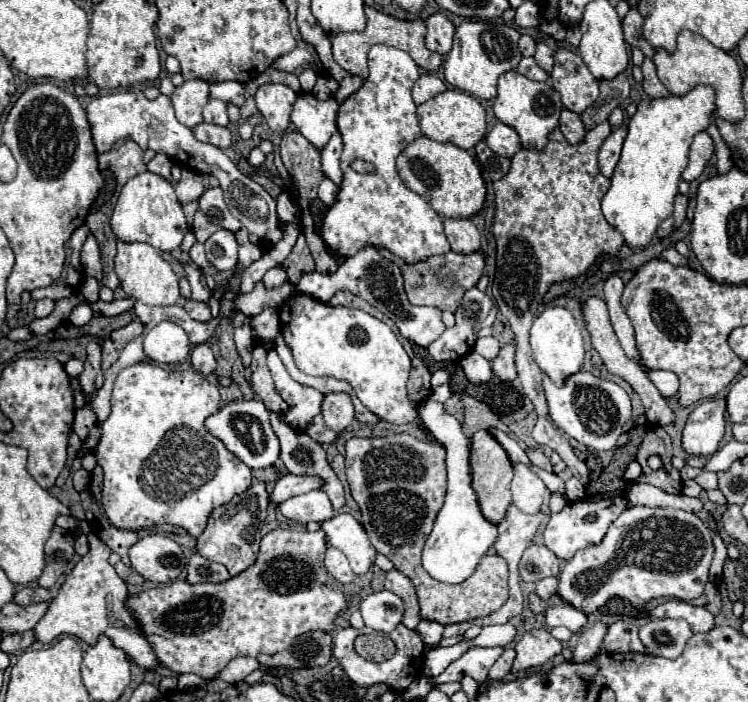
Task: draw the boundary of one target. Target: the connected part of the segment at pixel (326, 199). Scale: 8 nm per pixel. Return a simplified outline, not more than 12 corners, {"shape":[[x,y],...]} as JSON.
{"shape":[[329,179],[319,185],[319,199],[333,205],[337,185]]}

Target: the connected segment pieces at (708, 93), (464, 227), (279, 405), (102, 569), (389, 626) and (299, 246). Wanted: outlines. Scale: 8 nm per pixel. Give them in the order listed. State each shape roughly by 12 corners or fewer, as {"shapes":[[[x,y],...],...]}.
{"shapes":[[[713,89],[641,101],[601,211],[645,247],[673,201]],[[443,219],[455,253],[481,249],[481,235],[471,219]],[[253,347],[253,391],[269,411],[287,413],[265,365],[267,349]],[[89,533],[89,553],[35,625],[51,643],[107,635],[141,669],[159,667],[129,611],[112,551]],[[391,591],[361,601],[367,627],[391,633],[403,619],[403,601]],[[305,235],[297,237],[291,255],[281,265],[291,285],[315,271]]]}

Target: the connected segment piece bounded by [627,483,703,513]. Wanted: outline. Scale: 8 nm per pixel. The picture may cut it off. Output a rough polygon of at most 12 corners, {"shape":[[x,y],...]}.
{"shape":[[647,483],[627,491],[631,505],[699,513],[697,497],[673,495]]}

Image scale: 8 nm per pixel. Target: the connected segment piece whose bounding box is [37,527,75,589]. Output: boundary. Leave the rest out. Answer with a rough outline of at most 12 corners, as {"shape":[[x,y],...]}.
{"shape":[[55,527],[45,543],[41,587],[53,587],[75,549],[73,531]]}

